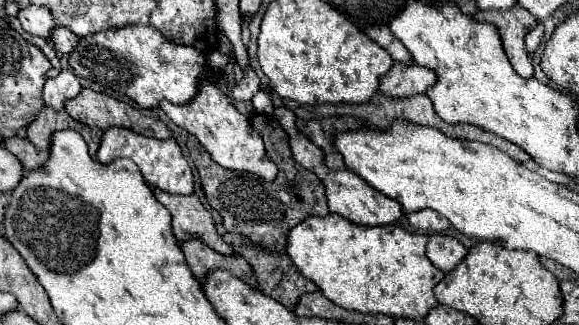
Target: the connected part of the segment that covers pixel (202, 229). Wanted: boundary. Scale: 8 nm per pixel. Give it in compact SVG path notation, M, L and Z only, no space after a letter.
M151 187L151 191L157 197L157 201L169 209L173 217L173 233L179 241L201 239L211 249L223 255L233 253L231 245L225 243L217 233L211 213L201 205L197 195L171 195L157 187Z

